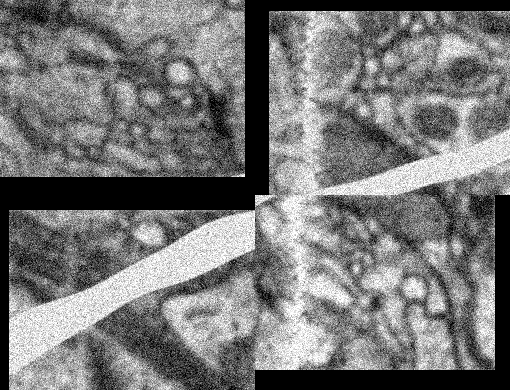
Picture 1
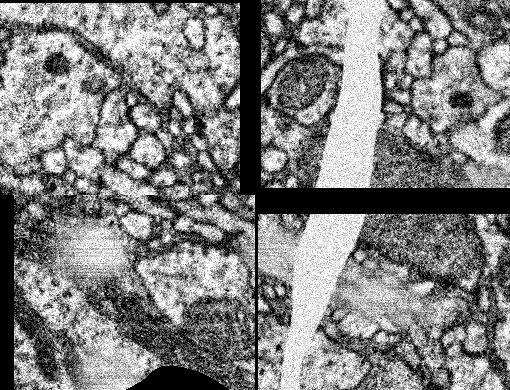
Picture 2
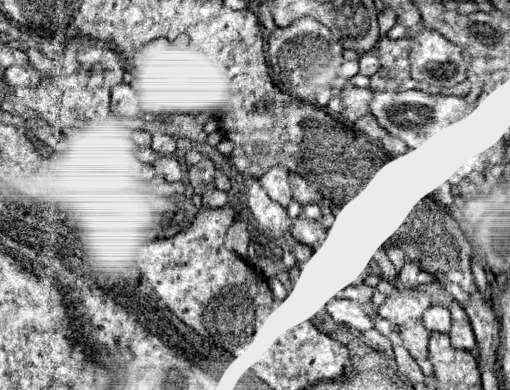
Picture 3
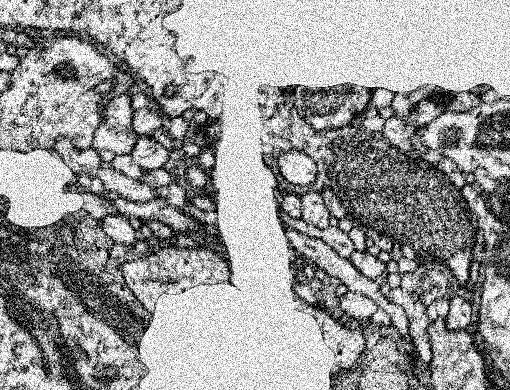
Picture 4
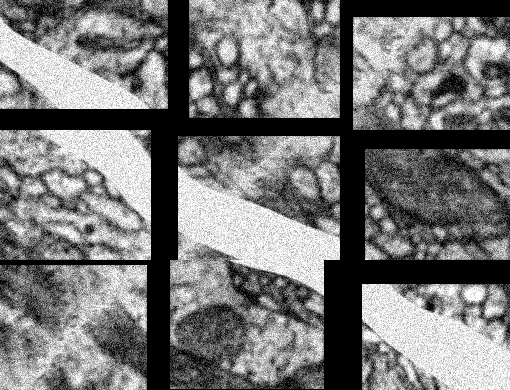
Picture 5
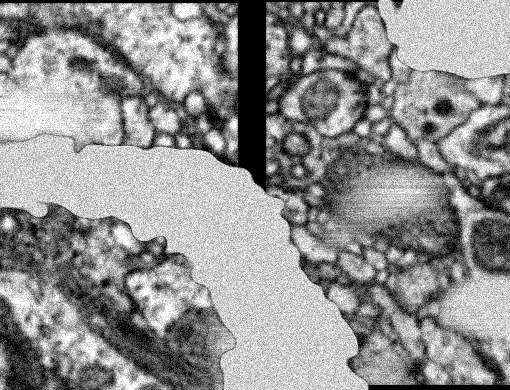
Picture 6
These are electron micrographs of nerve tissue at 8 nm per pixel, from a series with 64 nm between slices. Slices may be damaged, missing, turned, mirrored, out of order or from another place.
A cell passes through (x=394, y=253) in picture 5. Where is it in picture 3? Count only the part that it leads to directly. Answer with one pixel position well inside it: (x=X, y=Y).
(x=304, y=230)

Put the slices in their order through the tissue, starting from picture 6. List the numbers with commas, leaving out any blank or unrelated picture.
6, 2, 4, 5, 1, 3

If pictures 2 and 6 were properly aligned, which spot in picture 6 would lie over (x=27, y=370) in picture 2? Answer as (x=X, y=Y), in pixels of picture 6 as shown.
(x=17, y=381)

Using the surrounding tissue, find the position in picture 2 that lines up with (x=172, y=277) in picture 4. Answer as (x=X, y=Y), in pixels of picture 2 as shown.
(x=186, y=272)

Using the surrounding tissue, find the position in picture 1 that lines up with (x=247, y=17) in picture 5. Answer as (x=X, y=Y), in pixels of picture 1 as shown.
(x=198, y=39)

